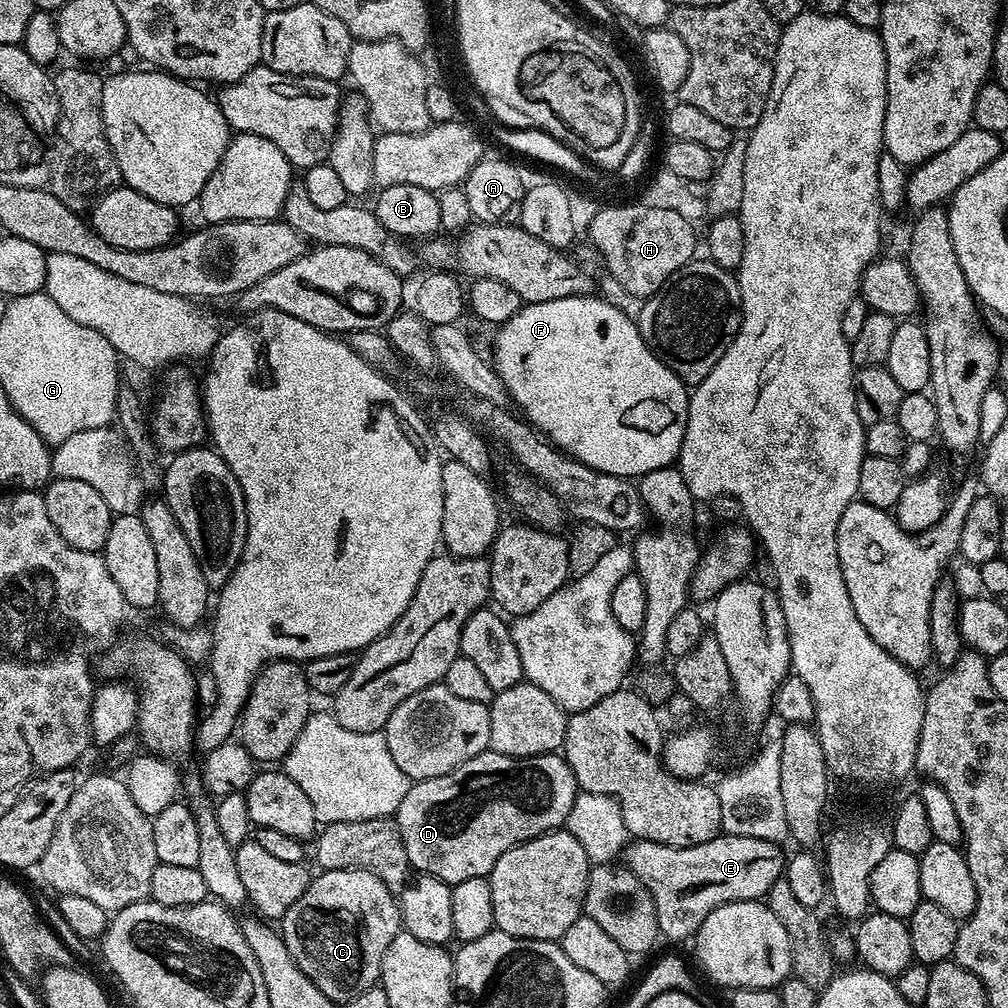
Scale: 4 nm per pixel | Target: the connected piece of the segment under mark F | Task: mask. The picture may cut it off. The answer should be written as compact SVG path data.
M596 294L571 296L570 298L558 298L554 302L524 304L518 314L514 314L506 323L499 325L497 332L500 333L496 336L494 367L496 373L500 375L504 388L508 391L509 401L513 405L517 404L515 407L522 413L523 419L560 451L599 472L625 478L639 478L645 476L650 470L667 468L677 463L682 438L686 434L690 388L689 385L680 381L678 374L674 374L674 370L670 370L670 366L666 366L652 353L650 346L646 346L636 320L633 317L631 320L618 305L611 304L608 300L599 300L598 296Z

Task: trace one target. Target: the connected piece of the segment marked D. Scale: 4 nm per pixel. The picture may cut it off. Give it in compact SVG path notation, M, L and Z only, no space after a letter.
M489 750L478 754L474 758L470 758L470 762L462 762L462 766L450 770L450 774L442 774L438 778L430 778L429 780L415 781L409 787L406 798L402 798L394 819L398 830L402 834L402 846L406 846L406 858L409 865L417 873L433 876L442 882L454 885L458 882L466 882L466 878L487 877L494 870L498 858L502 858L502 854L506 854L506 850L510 850L527 840L538 838L547 832L563 829L567 822L567 816L570 814L571 806L574 805L577 793L576 779L563 755L547 752L541 756L507 756L506 754L498 754Z

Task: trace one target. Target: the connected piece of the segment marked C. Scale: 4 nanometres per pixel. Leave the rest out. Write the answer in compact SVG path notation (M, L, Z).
M343 868L316 875L309 879L302 898L286 910L278 931L298 970L326 998L344 1006L367 988L377 987L382 958L386 958L390 942L402 930L400 906L393 889L387 888L372 872Z

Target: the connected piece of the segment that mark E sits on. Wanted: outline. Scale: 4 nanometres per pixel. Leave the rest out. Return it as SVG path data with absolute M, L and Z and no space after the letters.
M721 834L702 846L666 846L633 839L622 852L622 863L640 879L654 898L661 937L684 940L695 937L702 922L718 906L735 900L760 900L784 874L786 852L774 840Z

